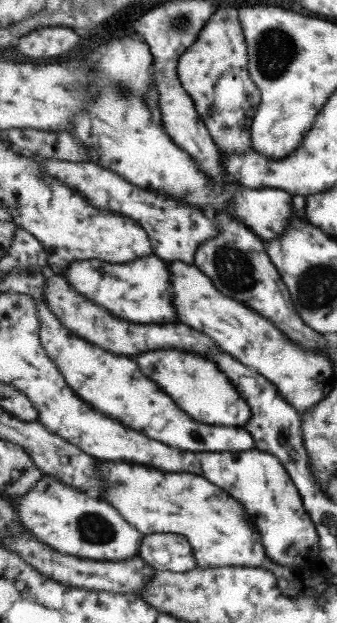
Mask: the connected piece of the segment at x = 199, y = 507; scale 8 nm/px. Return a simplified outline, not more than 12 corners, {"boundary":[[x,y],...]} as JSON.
{"boundary":[[101,462],[104,500],[144,535],[183,534],[201,568],[299,570],[246,506],[197,474]]}

